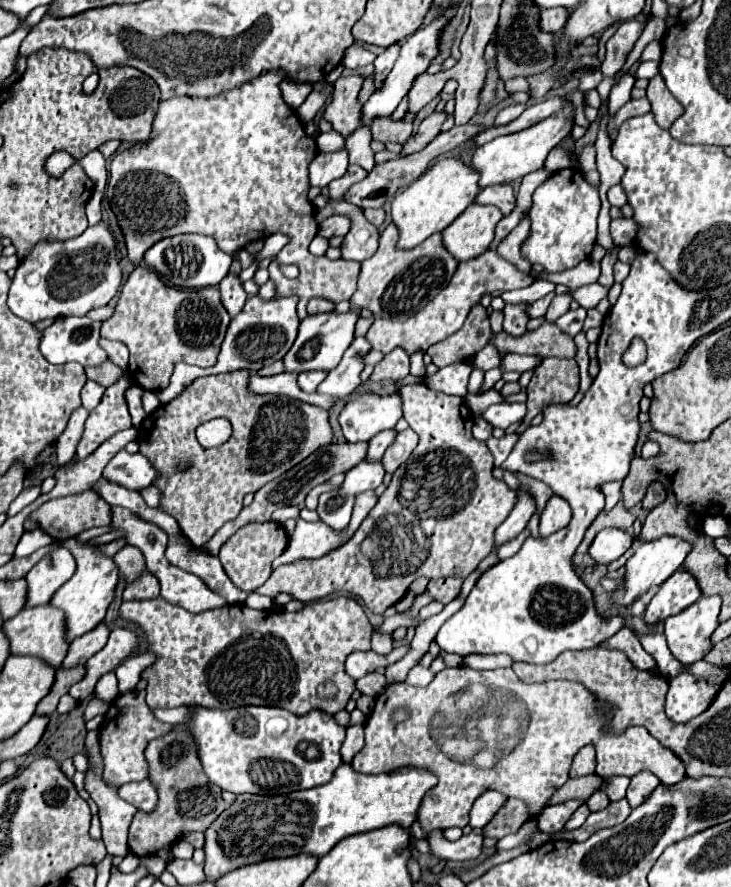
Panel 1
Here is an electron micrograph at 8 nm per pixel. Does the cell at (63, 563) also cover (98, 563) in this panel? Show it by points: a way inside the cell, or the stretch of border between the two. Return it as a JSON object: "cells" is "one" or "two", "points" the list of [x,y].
{"cells":"two","points":[[50,603],[55,592],[71,579],[76,570],[76,562],[71,552],[59,546]]}

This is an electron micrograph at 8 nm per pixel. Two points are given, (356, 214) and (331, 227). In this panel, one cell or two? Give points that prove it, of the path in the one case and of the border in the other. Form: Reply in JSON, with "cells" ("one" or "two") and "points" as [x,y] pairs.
{"cells":"two","points":[[318,225],[335,214],[345,214],[351,218],[352,226],[344,237]]}

